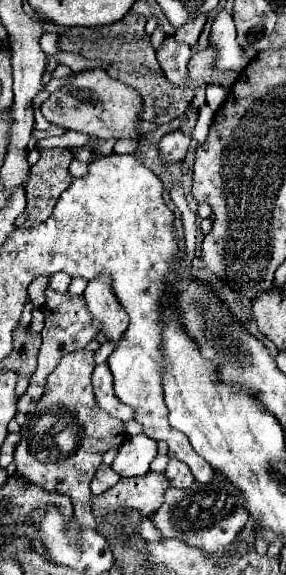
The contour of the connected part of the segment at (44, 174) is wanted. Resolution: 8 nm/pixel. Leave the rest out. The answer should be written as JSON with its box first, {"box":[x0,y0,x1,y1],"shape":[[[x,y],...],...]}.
{"box":[17,149,73,227],"shape":[[[41,149],[41,159],[31,167],[25,187],[27,209],[17,219],[17,227],[35,227],[49,219],[59,195],[71,185],[69,163],[73,153],[69,149]]]}

